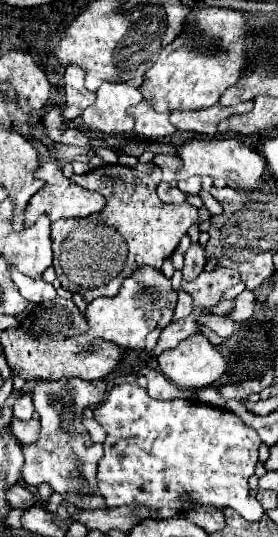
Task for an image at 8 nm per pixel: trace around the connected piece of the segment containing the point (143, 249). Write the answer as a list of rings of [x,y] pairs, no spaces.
[[[120,164],[102,166],[86,174],[73,175],[70,180],[87,190],[100,192],[108,204],[102,214],[66,218],[52,224],[54,266],[64,286],[76,284],[80,288],[98,288],[116,276],[130,276],[144,264],[160,268],[164,258],[172,256],[190,224],[198,220],[198,208],[188,202],[164,204],[156,196],[156,180],[136,168]]]

